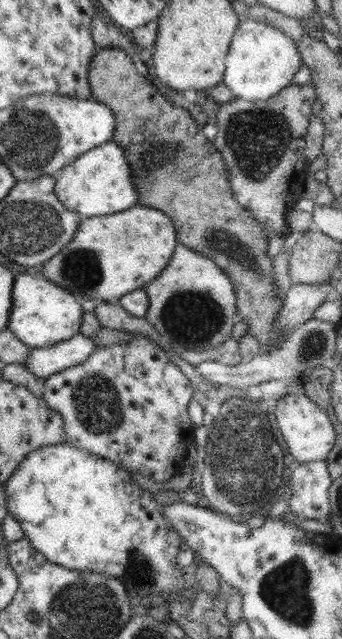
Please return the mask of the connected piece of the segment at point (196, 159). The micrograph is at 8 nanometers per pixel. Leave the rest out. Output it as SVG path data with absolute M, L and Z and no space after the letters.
M119 47L100 49L93 55L89 67L89 86L92 100L109 107L115 116L115 133L111 142L121 146L129 162L129 169L139 192L138 206L163 212L173 221L177 241L185 247L212 259L233 282L237 298L236 311L249 324L248 331L272 352L283 343L287 331L274 329L274 319L282 306L284 295L276 293L272 260L267 255L269 237L249 210L235 200L229 183L229 172L221 153L201 133L191 114L160 95L149 77L142 77L129 55Z

